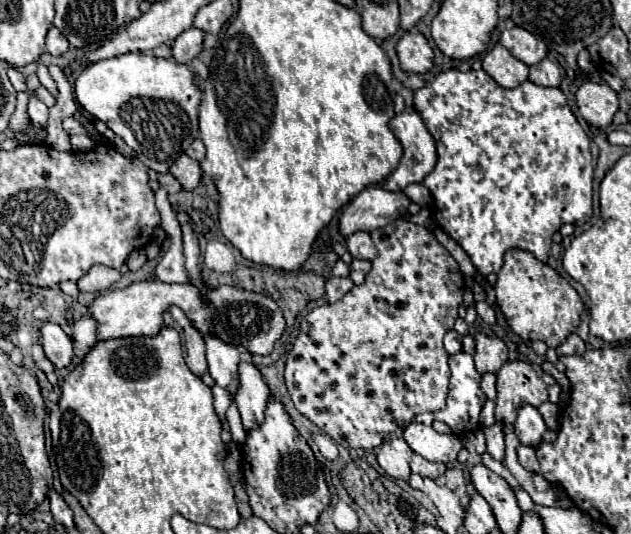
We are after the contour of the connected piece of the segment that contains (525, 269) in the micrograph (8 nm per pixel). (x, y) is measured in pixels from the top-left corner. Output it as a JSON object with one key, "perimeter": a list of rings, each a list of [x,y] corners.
{"perimeter":[[[513,248],[505,252],[503,268],[497,272],[495,294],[509,328],[523,340],[543,340],[547,346],[557,348],[579,326],[583,300],[577,290],[527,250]]]}

